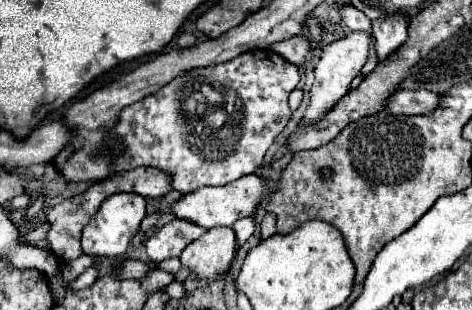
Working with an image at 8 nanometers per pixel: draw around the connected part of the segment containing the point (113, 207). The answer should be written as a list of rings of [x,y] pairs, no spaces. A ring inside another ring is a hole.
[[[116,193],[108,197],[98,213],[92,217],[92,221],[86,225],[82,233],[82,249],[86,255],[98,255],[98,257],[116,257],[126,251],[128,243],[140,229],[140,221],[146,217],[146,201],[140,195],[134,193]]]

